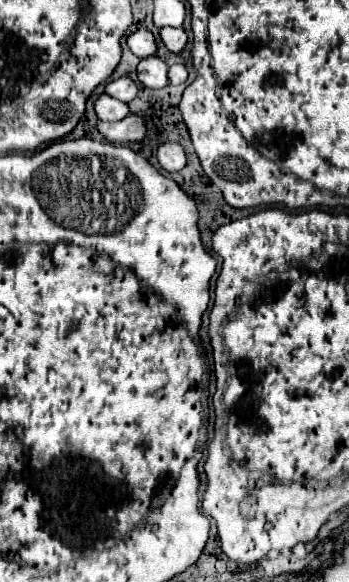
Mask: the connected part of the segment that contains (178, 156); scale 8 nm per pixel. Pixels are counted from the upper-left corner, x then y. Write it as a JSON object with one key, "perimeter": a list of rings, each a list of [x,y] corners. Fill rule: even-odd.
{"perimeter":[[[162,143],[158,147],[158,163],[166,171],[180,171],[186,165],[186,153],[178,143]]]}

